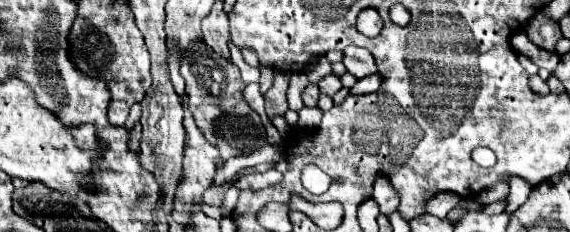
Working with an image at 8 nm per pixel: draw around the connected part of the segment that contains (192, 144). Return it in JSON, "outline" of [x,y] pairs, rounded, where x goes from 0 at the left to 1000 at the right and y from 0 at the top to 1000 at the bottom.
{"outline":[[[319,418],[323,453],[323,556],[330,565],[326,642],[323,642],[323,832],[358,832],[375,797],[375,754],[382,728],[382,642],[372,634],[351,556],[340,530],[337,487],[330,478],[330,427]]]}

